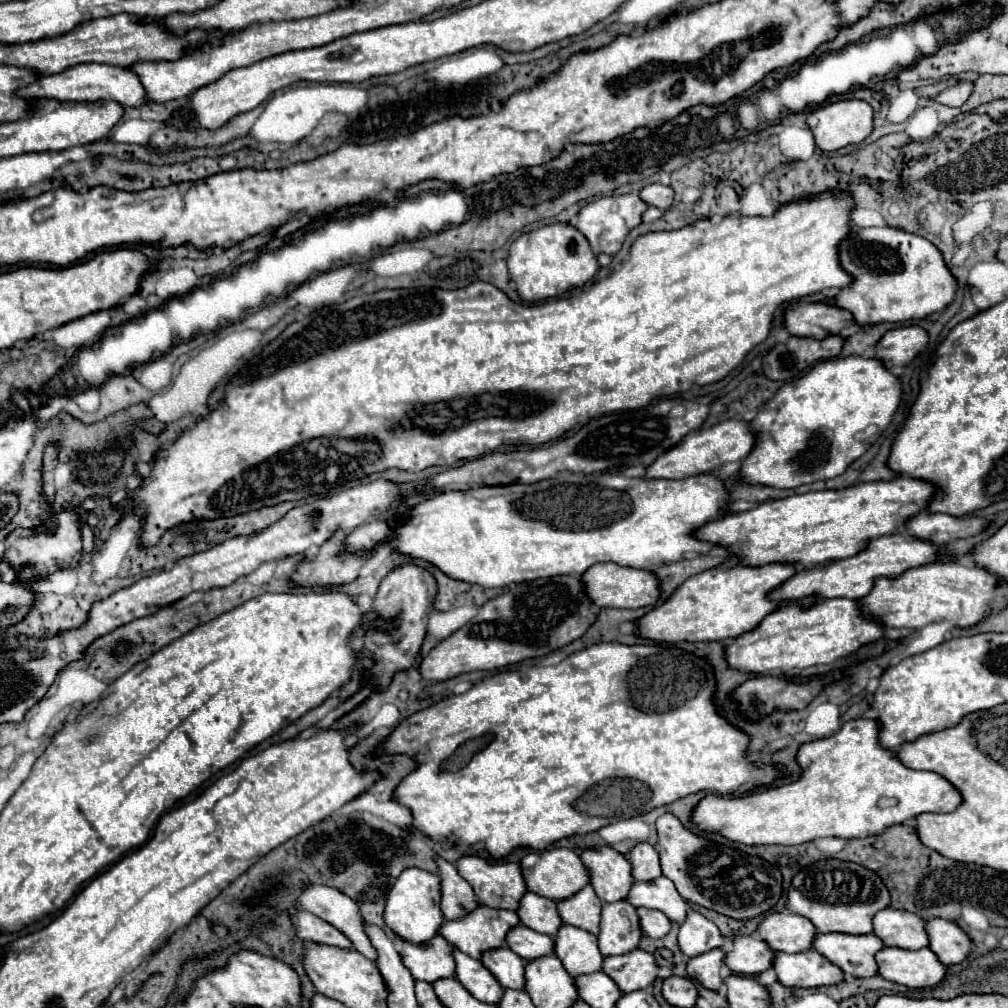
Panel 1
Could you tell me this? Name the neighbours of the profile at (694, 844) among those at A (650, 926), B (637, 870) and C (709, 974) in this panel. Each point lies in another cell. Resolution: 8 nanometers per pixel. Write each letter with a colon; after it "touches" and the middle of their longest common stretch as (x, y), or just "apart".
A: apart
B: touches (659, 859)
C: apart

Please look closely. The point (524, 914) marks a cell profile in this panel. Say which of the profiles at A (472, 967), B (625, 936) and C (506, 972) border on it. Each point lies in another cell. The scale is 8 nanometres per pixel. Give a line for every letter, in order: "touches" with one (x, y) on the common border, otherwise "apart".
A: apart
B: apart
C: apart

